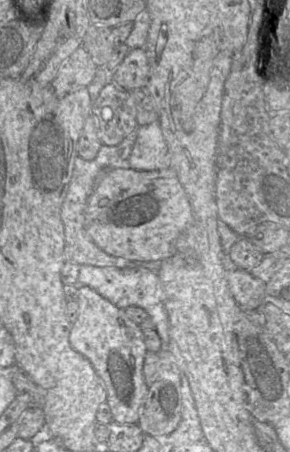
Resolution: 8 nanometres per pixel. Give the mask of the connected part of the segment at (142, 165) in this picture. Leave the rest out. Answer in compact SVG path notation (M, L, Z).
M159 121L138 127L128 162L135 170L154 171L171 167L168 146Z

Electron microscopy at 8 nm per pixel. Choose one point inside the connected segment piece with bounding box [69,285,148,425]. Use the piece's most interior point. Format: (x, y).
(103, 333)

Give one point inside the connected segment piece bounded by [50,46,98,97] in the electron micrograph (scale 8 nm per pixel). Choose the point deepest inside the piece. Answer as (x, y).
(77, 71)

